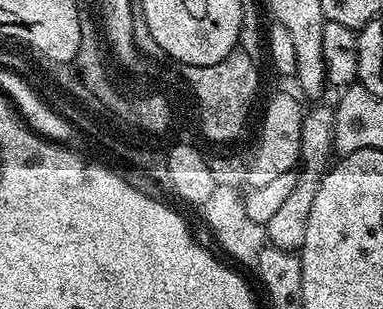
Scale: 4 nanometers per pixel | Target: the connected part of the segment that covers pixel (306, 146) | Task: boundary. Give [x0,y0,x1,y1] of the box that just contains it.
[264,107,334,253]

